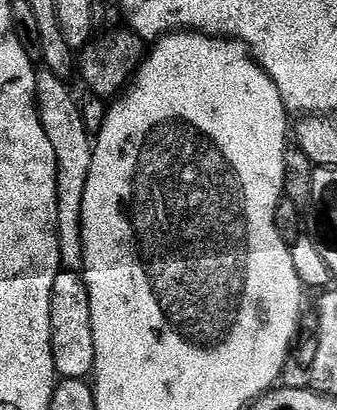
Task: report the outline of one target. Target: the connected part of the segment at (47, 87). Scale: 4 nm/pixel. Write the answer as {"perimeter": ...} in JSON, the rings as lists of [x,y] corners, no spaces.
{"perimeter":[[[44,69],[37,74],[36,79],[36,111],[40,114],[42,129],[46,129],[46,137],[54,149],[56,158],[56,205],[54,208],[54,230],[60,245],[60,258],[63,266],[68,269],[80,269],[84,265],[84,250],[80,244],[80,206],[84,196],[84,185],[88,180],[88,169],[91,163],[93,144],[90,135],[84,132],[84,127],[76,123],[76,115],[72,112],[72,99],[68,96],[68,87],[63,78],[50,70]]]}

